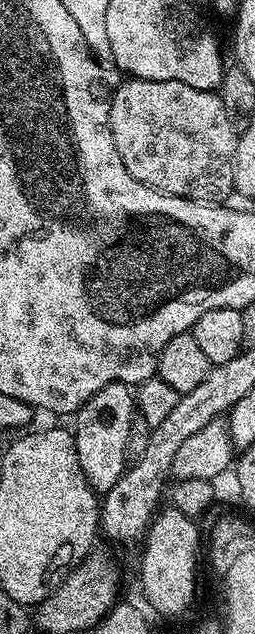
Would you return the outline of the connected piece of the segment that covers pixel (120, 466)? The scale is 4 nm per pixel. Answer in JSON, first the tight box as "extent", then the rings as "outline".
{"extent":[72,382,135,496],"outline":[[[121,382],[107,384],[107,388],[99,388],[99,392],[95,392],[95,396],[91,396],[91,400],[83,403],[75,415],[77,430],[74,429],[72,435],[75,440],[75,448],[79,452],[79,468],[83,468],[83,476],[87,476],[87,484],[96,490],[98,495],[104,496],[108,490],[115,488],[115,484],[119,484],[119,480],[125,475],[129,458],[127,436],[131,432],[133,417],[135,417],[134,391]]]}

